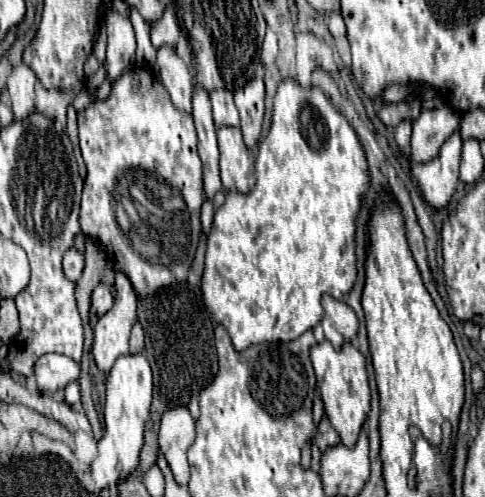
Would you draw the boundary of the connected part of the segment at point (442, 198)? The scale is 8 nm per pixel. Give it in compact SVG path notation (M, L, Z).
M457 130L443 142L439 154L431 162L411 164L411 174L421 190L421 196L437 210L445 208L455 192L461 166L461 148L463 138Z

